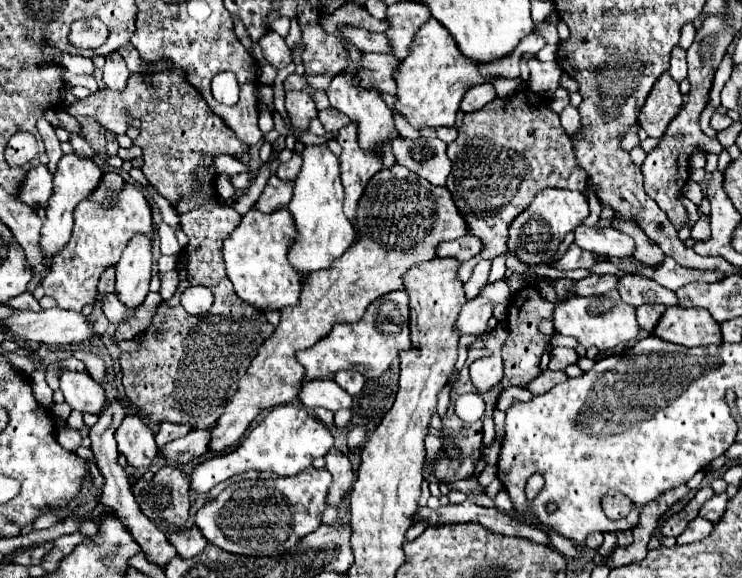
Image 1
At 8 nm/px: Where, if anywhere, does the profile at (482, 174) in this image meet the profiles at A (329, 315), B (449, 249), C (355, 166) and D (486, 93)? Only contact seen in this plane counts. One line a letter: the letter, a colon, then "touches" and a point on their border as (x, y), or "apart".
A: touches (458, 208)
B: touches (481, 249)
C: apart
D: touches (481, 108)

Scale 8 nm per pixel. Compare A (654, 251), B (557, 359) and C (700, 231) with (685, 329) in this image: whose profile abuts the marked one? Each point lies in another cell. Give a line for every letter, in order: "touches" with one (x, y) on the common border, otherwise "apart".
A: apart
B: apart
C: apart

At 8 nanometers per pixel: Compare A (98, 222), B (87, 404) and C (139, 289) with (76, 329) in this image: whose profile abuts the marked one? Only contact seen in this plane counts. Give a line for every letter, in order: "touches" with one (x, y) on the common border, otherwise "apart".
A: touches (68, 309)
B: apart
C: apart

